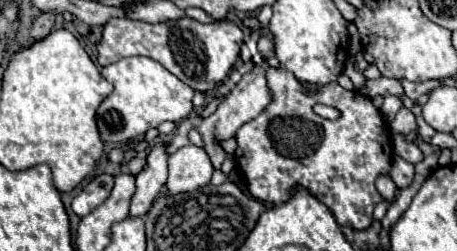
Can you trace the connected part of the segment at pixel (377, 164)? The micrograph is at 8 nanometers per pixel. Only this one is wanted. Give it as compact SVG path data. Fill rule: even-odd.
M268 67L266 71L268 91L272 93L270 105L254 119L244 123L238 133L238 149L234 153L236 163L240 165L246 187L252 197L266 203L282 203L288 199L290 189L294 185L304 185L312 195L316 195L334 215L336 223L342 227L352 229L366 229L372 223L372 211L382 201L380 193L376 191L376 177L382 173L390 173L392 163L392 145L390 145L390 131L382 113L372 105L370 97L364 97L356 91L346 91L336 83L328 83L314 93L308 93L302 83L282 67ZM316 103L330 105L340 111L340 117L334 121L322 119L312 111Z

